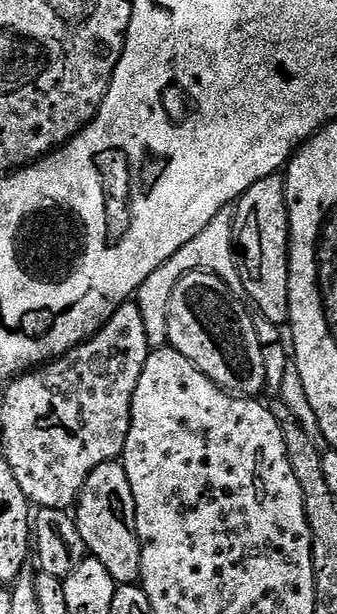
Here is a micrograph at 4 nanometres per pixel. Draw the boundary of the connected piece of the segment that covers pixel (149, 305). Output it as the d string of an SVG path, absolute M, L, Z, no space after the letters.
M226 207L216 214L212 222L200 232L199 236L190 240L188 244L169 258L160 268L152 272L144 280L144 284L138 290L136 301L142 317L144 317L145 334L151 349L158 349L167 345L167 312L168 303L172 298L172 291L176 284L194 270L206 270L210 274L219 277L235 294L236 297L247 299L247 289L244 288L243 280L240 279L238 265L234 258L234 210Z

